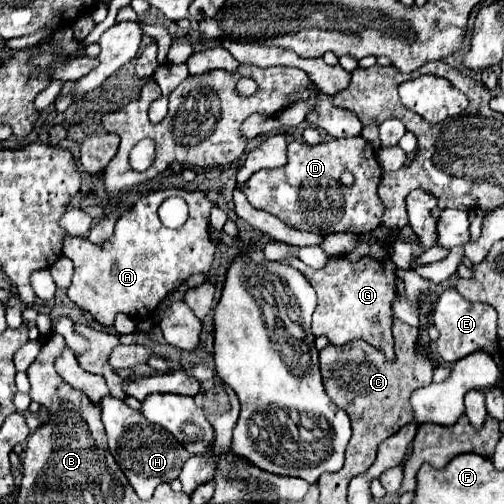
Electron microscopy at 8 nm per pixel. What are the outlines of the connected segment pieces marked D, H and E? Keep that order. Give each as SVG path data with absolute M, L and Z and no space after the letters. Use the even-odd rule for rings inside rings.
M347 137L347 139L329 139L321 143L319 147L307 147L307 143L289 143L287 147L287 163L277 169L261 169L253 173L245 183L237 185L247 197L247 201L261 211L267 211L275 217L279 217L283 223L297 231L311 231L311 233L357 233L357 235L367 235L373 229L381 225L383 217L383 203L377 195L377 185L381 179L381 167L375 159L373 147L361 137ZM349 171L355 181L353 185L343 185L341 183L341 173Z
M115 397L103 399L101 419L107 429L109 451L141 499L149 499L159 483L169 483L179 477L183 463L189 459L189 453L167 429L149 423L139 411L127 407L121 399Z
M447 287L435 301L433 325L441 333L437 339L437 351L445 363L455 363L457 359L471 355L479 349L495 355L497 347L497 313L485 303L471 303L463 299L455 287Z

